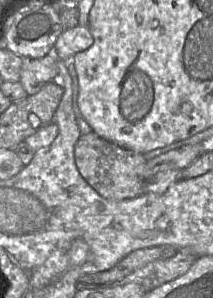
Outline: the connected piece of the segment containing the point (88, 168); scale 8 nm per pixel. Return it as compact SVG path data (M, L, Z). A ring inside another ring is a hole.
M93 131L79 137L74 158L77 169L85 181L102 197L121 201L144 193L143 169L147 162L144 155L107 141Z

